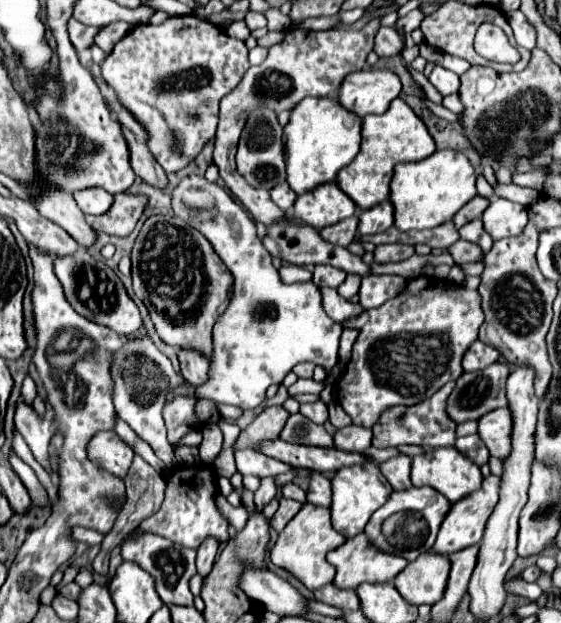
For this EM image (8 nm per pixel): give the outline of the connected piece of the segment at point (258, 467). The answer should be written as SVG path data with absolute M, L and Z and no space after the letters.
M257 449L237 451L235 461L237 461L237 469L243 475L255 475L255 477L261 477L261 479L263 477L275 477L279 473L295 473L299 477L309 477L313 473L311 469L299 469L299 467L293 467L293 465L281 463L273 457L267 457L265 453L261 453Z

